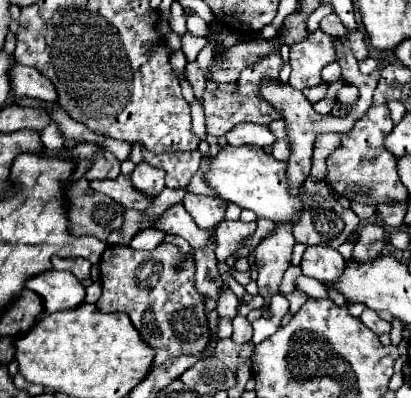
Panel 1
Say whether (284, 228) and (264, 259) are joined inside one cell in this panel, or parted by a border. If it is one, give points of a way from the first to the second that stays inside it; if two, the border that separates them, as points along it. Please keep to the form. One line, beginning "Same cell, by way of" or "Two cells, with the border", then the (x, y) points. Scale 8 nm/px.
Same cell, by way of (266, 256)

